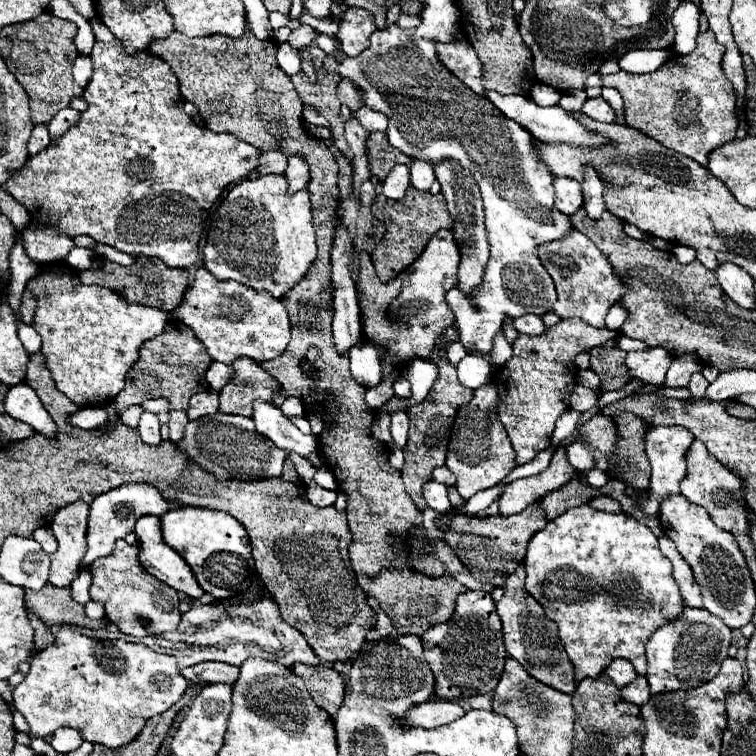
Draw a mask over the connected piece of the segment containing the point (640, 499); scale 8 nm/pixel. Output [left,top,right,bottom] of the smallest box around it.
[627,427,693,517]

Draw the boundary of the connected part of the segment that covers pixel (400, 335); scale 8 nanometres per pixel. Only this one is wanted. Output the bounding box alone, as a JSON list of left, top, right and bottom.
[357,229,461,361]

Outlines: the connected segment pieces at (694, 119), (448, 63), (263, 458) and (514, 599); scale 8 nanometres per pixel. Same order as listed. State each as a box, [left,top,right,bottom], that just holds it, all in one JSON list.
[[601,31,739,167],[437,41,483,95],[179,413,287,481],[497,565,575,693]]

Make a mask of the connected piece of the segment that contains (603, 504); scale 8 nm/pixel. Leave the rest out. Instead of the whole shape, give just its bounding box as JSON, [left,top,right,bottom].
[589,497,621,513]

